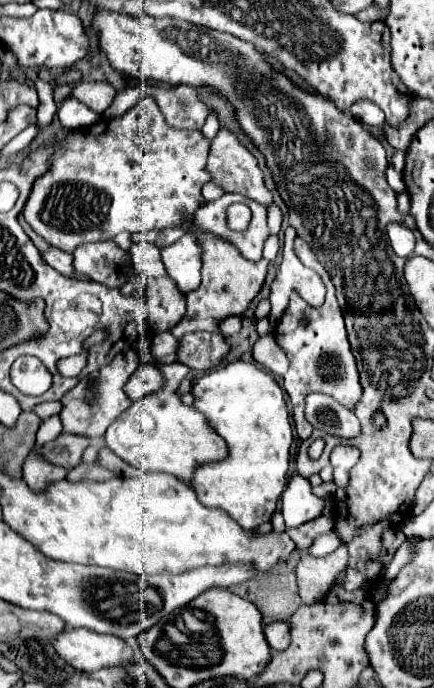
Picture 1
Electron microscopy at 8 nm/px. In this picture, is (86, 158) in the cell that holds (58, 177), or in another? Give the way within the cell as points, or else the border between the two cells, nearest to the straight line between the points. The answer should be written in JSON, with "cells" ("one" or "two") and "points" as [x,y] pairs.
{"cells":"one","points":[[72,170]]}

